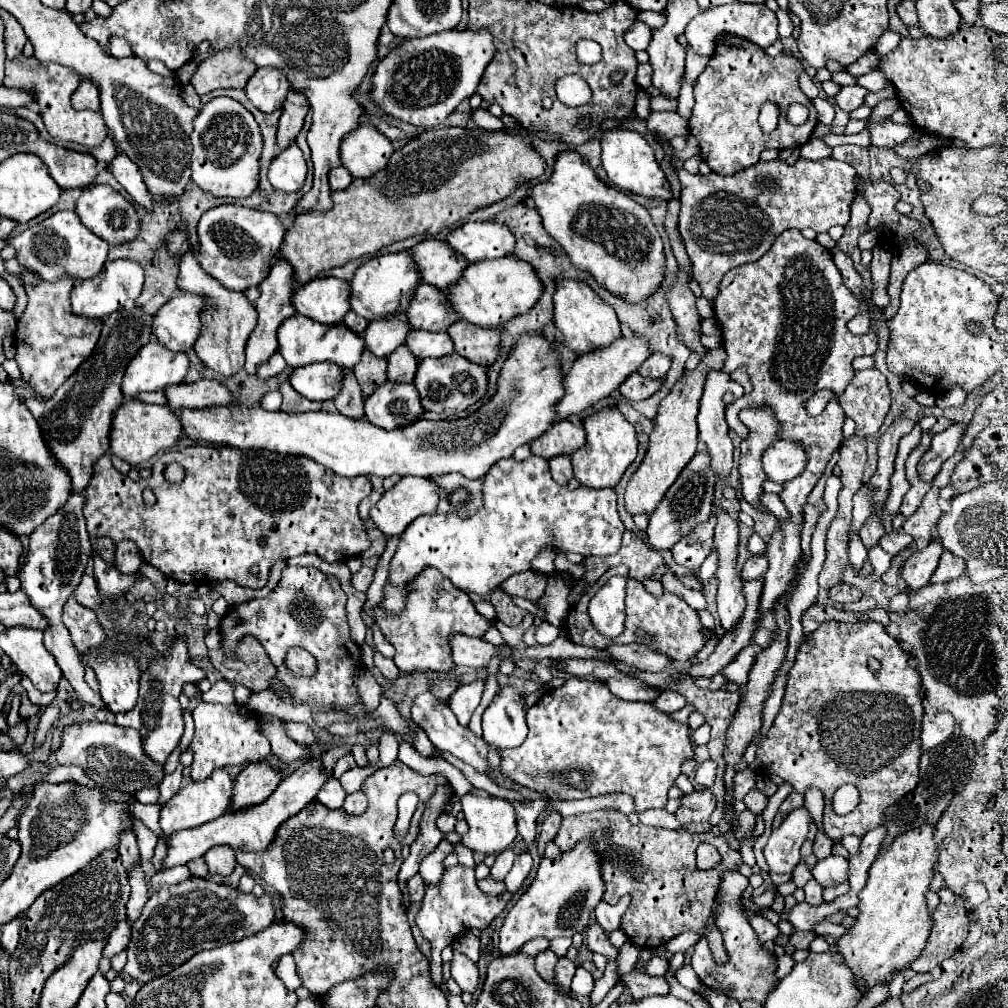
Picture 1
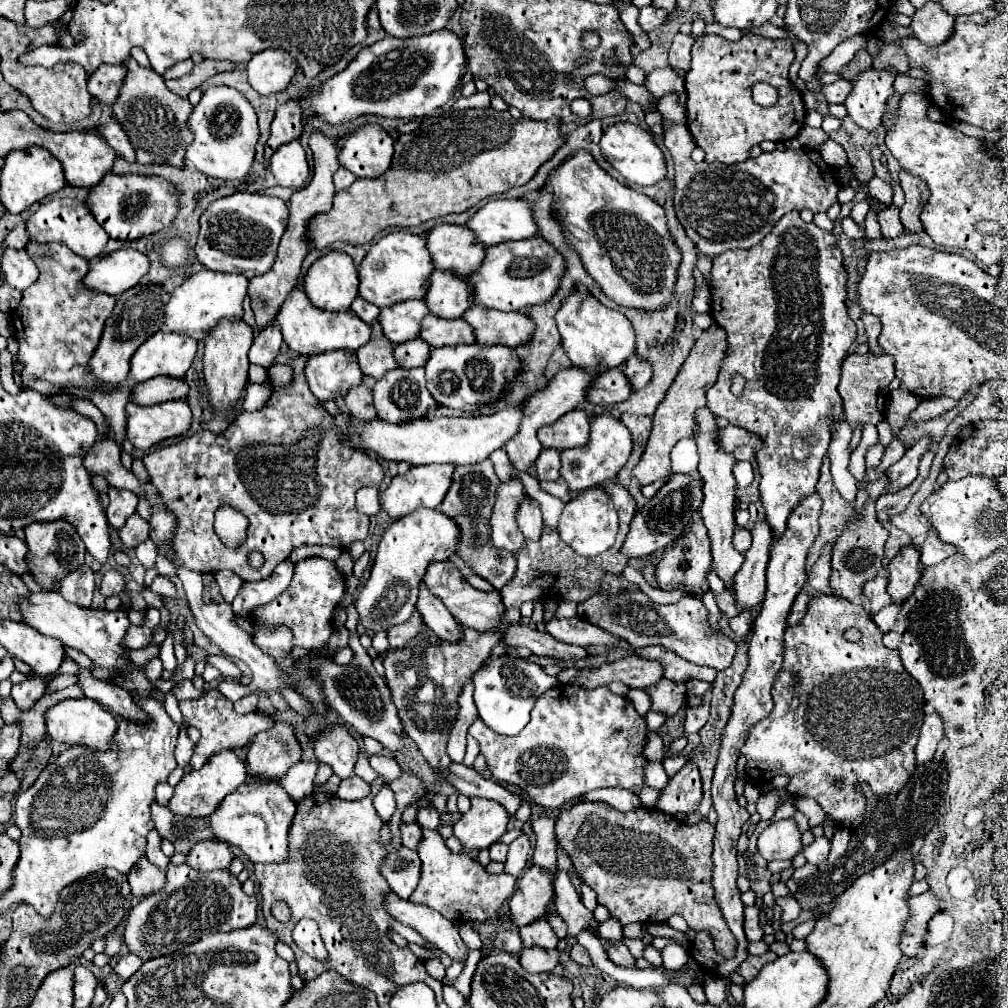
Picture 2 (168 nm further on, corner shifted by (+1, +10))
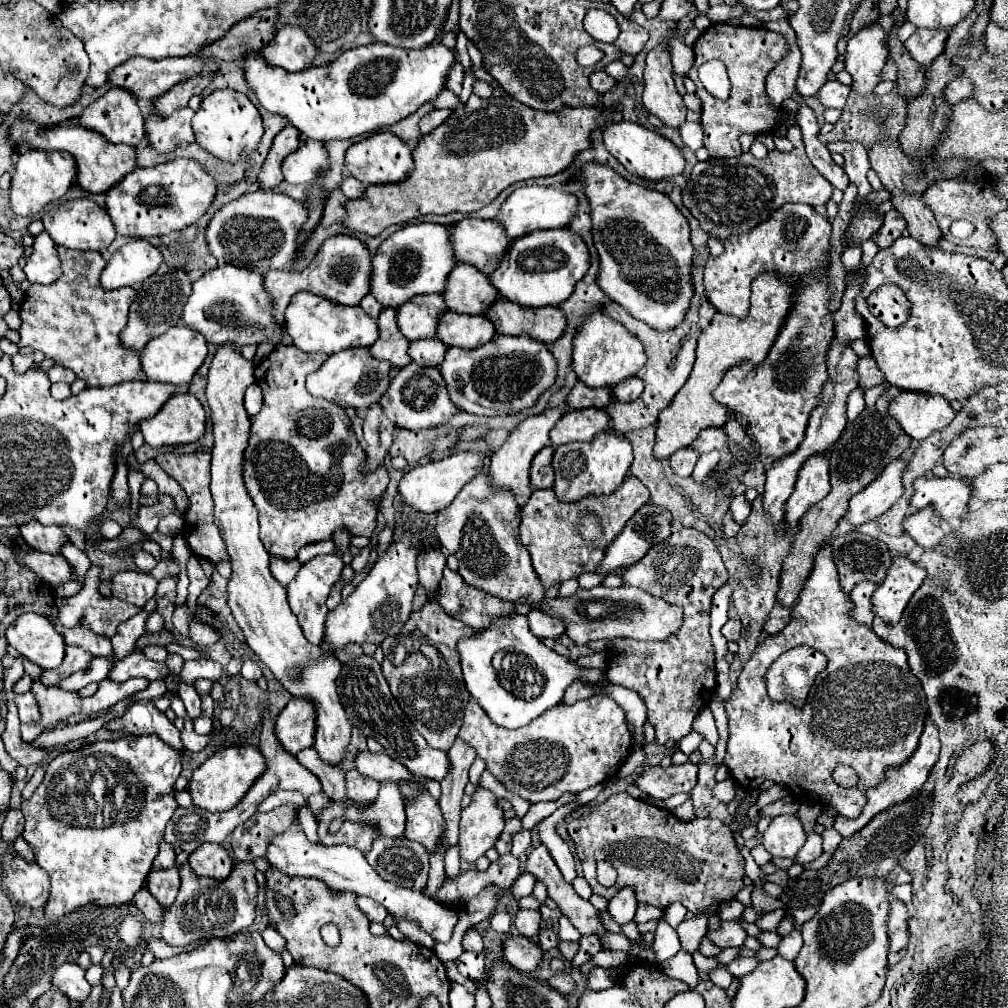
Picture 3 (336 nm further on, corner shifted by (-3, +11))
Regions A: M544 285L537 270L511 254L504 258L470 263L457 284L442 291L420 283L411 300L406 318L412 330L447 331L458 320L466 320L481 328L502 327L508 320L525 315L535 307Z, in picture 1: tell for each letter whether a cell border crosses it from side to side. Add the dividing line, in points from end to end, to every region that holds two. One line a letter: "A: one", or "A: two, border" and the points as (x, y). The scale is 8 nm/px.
A: two, border (446, 291), (446, 298), (460, 318)

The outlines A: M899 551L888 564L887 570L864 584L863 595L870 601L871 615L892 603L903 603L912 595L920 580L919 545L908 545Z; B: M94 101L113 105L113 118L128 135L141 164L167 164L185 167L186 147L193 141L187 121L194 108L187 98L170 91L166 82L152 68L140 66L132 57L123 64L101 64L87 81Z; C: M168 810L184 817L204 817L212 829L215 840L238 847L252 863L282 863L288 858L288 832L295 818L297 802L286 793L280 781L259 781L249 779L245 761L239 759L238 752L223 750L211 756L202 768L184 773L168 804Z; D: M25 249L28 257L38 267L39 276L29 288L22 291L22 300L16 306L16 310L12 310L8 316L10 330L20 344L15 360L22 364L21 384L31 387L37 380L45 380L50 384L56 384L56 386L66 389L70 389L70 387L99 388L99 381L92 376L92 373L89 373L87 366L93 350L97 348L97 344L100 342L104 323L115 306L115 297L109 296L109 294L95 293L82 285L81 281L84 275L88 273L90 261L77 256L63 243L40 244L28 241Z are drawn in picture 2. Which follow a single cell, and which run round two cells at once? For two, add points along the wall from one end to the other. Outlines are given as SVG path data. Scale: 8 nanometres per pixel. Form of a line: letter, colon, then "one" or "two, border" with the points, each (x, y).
A: two, border (885, 571), (888, 576), (887, 593), (893, 602)
B: two, border (123, 64), (126, 73), (113, 104)
C: two, border (248, 779), (231, 791), (211, 813), (204, 817)
D: one

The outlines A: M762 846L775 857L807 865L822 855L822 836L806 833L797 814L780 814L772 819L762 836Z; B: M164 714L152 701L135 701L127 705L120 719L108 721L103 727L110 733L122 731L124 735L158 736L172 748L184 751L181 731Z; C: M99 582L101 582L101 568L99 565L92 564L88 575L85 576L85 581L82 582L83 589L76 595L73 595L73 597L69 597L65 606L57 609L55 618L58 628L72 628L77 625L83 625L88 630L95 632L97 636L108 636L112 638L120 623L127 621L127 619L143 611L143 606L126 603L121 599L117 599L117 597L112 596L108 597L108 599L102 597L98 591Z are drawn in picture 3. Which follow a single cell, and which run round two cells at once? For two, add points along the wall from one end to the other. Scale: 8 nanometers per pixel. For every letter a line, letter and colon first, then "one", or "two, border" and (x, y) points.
A: two, border (807, 834), (806, 839), (795, 854), (794, 860)
B: one
C: one

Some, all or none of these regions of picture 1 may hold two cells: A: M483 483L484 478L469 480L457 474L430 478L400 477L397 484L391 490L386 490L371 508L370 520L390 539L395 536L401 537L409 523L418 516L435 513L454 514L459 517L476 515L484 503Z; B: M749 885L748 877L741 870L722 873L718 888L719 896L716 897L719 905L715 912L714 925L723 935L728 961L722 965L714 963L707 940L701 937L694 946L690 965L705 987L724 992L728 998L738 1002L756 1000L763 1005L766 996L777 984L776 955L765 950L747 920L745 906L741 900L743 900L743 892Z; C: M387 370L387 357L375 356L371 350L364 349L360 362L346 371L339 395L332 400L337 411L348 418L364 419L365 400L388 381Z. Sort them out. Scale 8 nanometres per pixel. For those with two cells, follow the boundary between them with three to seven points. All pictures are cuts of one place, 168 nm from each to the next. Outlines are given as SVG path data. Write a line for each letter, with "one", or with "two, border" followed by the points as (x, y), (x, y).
A: two, border (431, 478), (439, 487), (437, 512)
B: one
C: two, border (351, 370), (358, 381), (361, 393), (365, 399)

